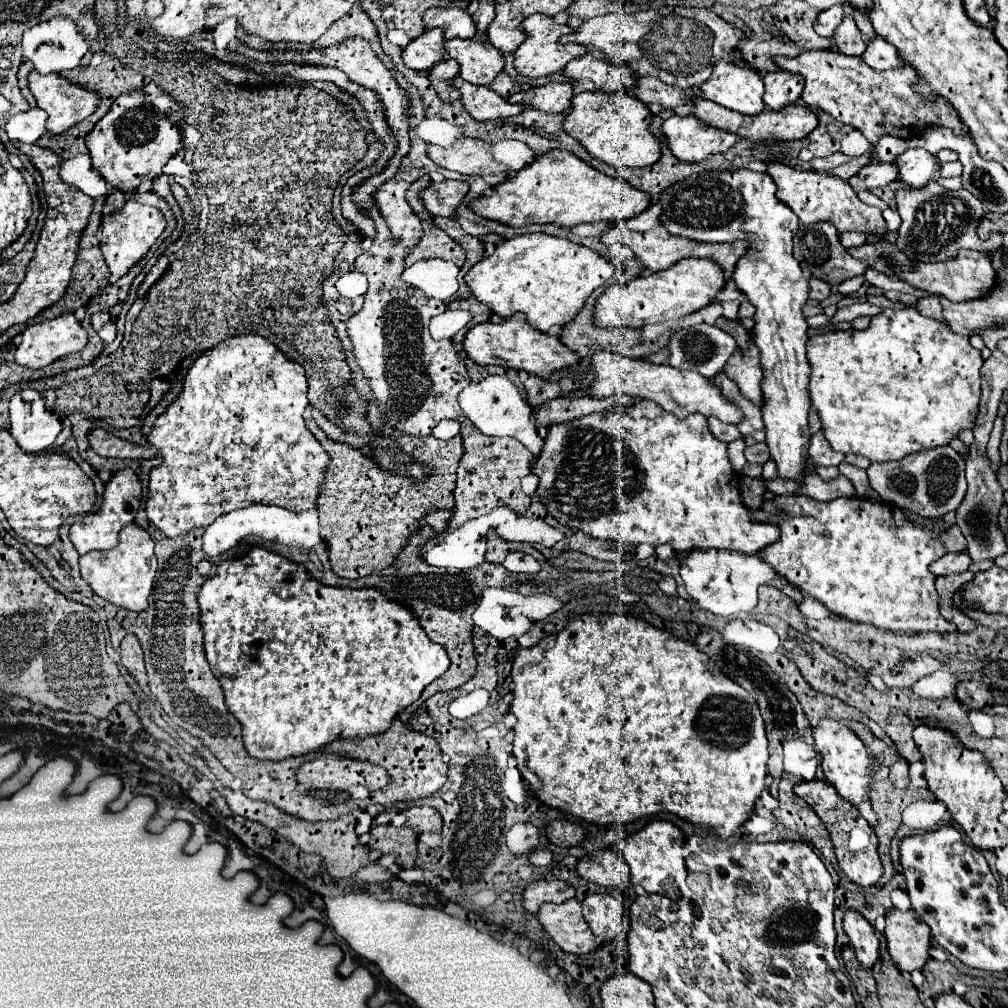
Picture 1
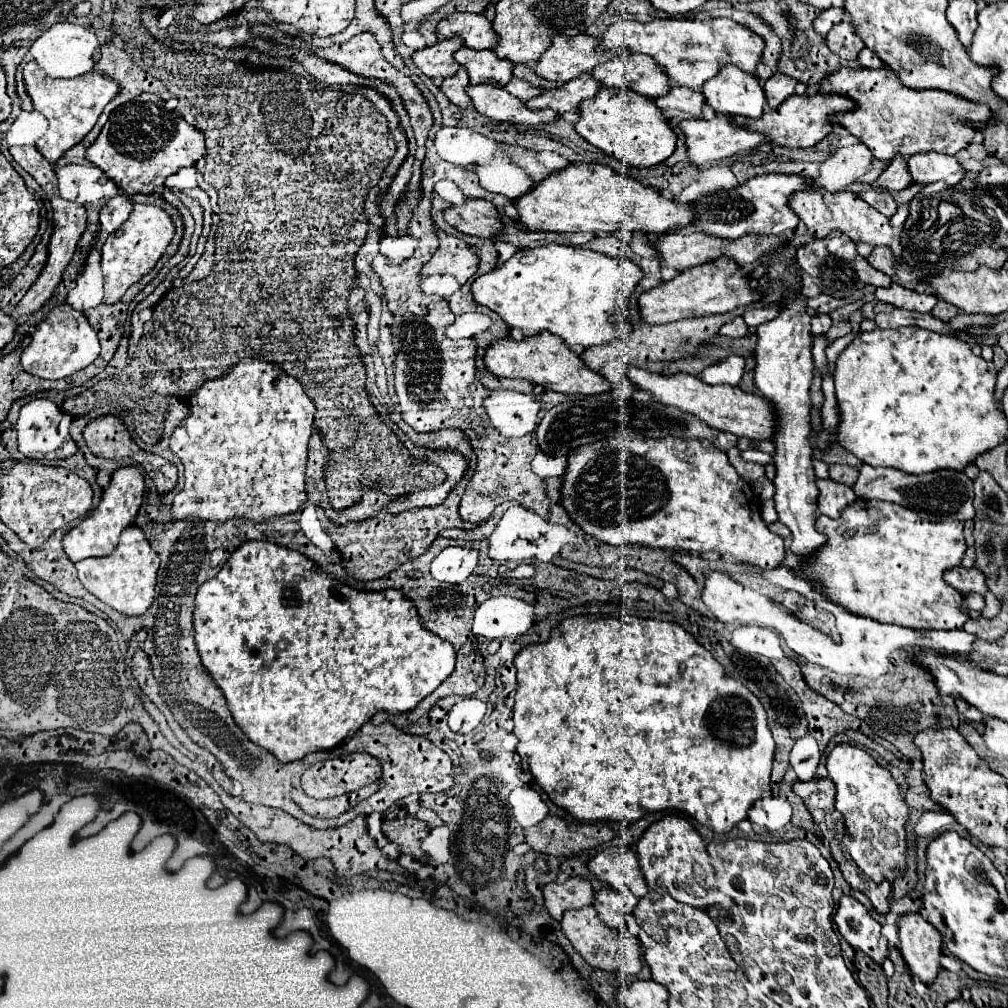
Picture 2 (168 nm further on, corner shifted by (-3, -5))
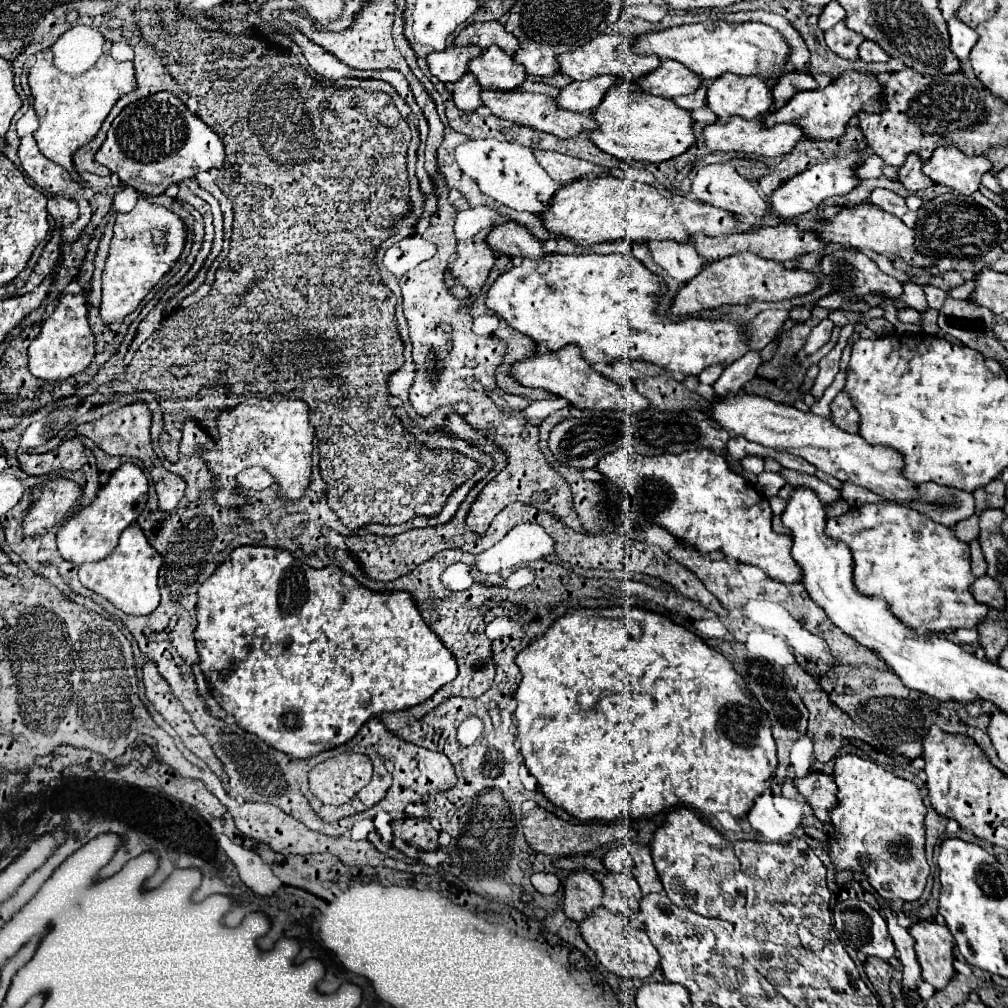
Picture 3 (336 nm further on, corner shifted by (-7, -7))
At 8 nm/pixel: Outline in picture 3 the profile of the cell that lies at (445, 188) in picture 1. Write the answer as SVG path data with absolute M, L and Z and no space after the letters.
M514 220L494 224L486 236L486 242L492 250L504 252L508 256L522 256L532 260L538 260L544 256L542 242L536 240L522 224Z

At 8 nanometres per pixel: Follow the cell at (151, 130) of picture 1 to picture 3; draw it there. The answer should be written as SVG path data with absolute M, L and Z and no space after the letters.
M156 92L144 100L136 100L128 104L112 122L100 152L96 152L96 160L110 168L112 174L120 178L122 184L132 186L144 196L158 196L170 184L178 184L186 178L194 178L202 170L220 168L224 164L224 146L220 136L198 116L190 114L188 108L170 92Z

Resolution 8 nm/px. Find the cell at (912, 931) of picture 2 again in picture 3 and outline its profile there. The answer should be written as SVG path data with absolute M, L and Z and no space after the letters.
M920 920L910 928L916 940L916 956L922 968L922 978L936 990L942 990L954 974L954 938L944 924L936 920Z

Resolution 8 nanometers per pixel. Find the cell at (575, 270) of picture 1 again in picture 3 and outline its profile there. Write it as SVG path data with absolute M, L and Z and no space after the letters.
M546 254L544 260L524 258L520 266L500 274L486 292L486 306L504 318L514 330L530 336L534 342L544 342L550 350L560 350L566 344L576 344L588 364L612 362L618 358L646 360L672 372L674 380L684 380L688 374L698 376L704 368L718 362L734 362L748 352L740 340L740 322L730 318L704 318L670 322L654 314L656 296L662 294L664 280L652 274L638 258L630 254Z

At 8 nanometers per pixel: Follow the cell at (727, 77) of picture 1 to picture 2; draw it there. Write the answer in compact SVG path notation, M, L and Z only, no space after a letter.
M732 64L720 68L720 72L704 84L702 94L714 112L726 116L760 118L766 104L758 78Z

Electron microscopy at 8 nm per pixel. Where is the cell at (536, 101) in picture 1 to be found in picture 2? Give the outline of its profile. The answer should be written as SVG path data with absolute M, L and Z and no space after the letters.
M582 74L580 78L574 78L560 88L546 90L538 98L528 100L528 106L532 108L552 108L558 114L564 112L578 112L580 102L586 98L592 98L600 90L600 82L594 80L590 74Z

